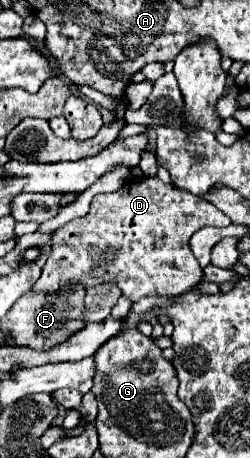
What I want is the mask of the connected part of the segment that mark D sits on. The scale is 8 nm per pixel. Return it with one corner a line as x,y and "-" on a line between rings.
158,177
132,181
120,187
114,193
96,195
92,199
92,209
86,217
74,219
54,231
52,235
52,253
44,265
42,277
34,283
34,291
58,291
68,283
82,283
84,287
100,285
100,283
116,283
124,297
132,303
140,301
142,297
154,297
154,295
180,295
188,291
190,287
198,285
202,281
202,267
198,265
194,253
190,251
190,237
206,227
228,227
232,221
216,209
212,203
204,201
198,195
192,195
188,191
182,191
178,187
162,183

